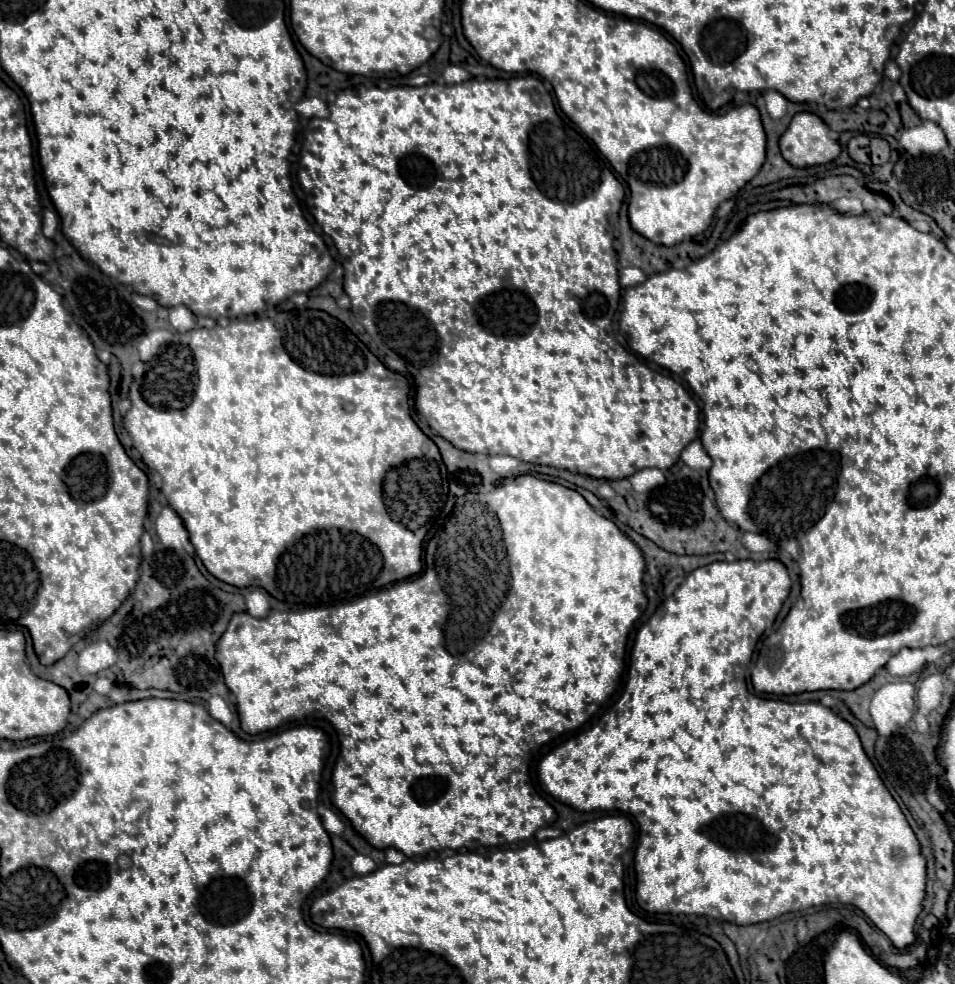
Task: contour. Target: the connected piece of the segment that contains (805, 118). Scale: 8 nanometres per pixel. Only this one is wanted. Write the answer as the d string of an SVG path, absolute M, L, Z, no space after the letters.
M810 111L796 113L780 137L780 151L794 167L810 167L836 159L840 143L830 137L830 127Z

